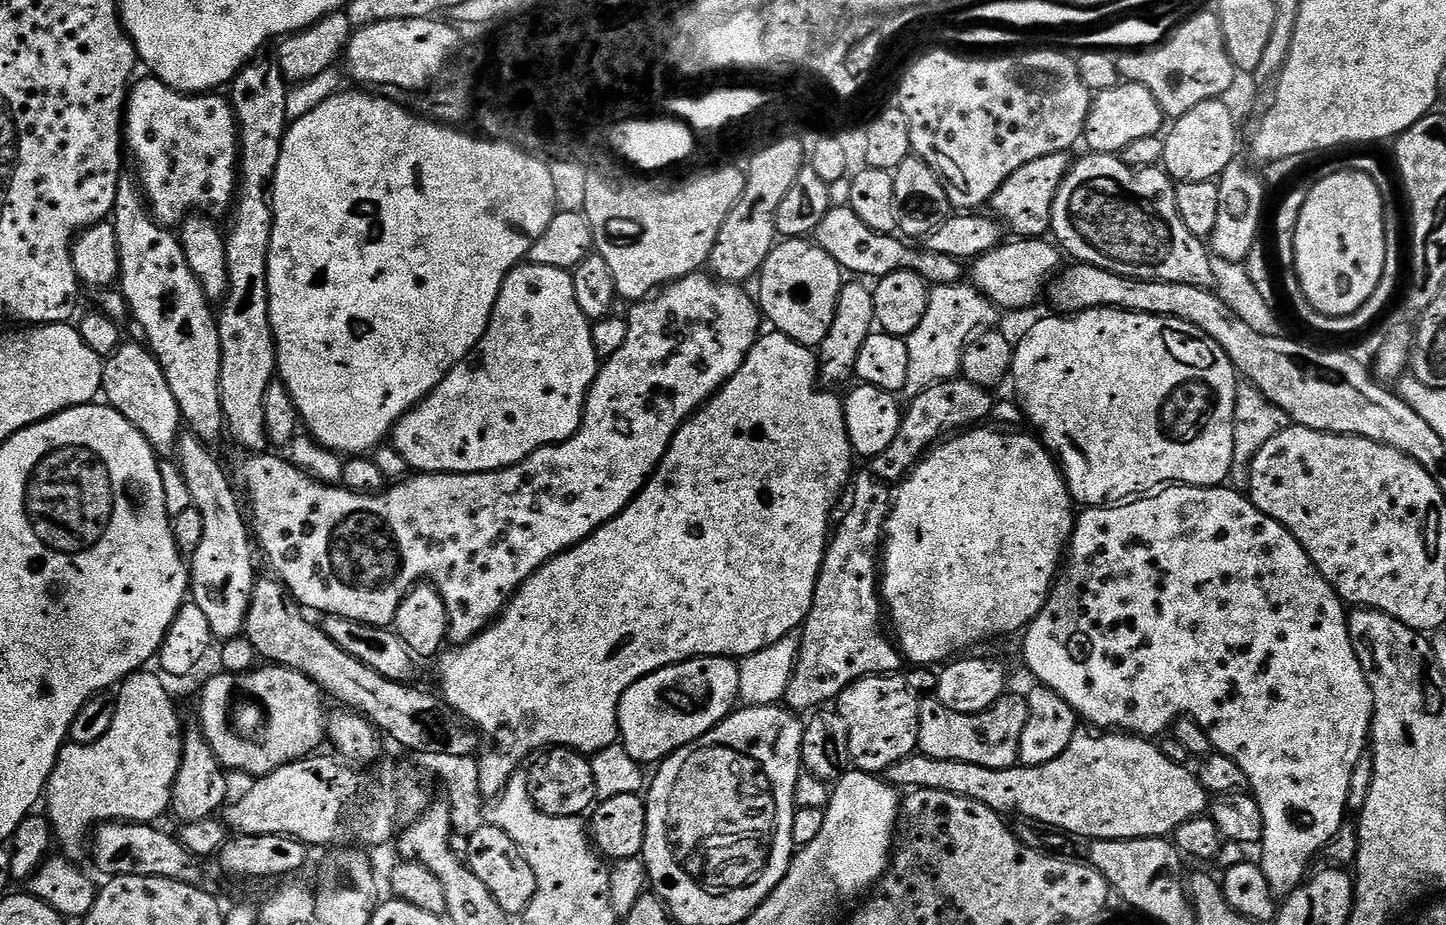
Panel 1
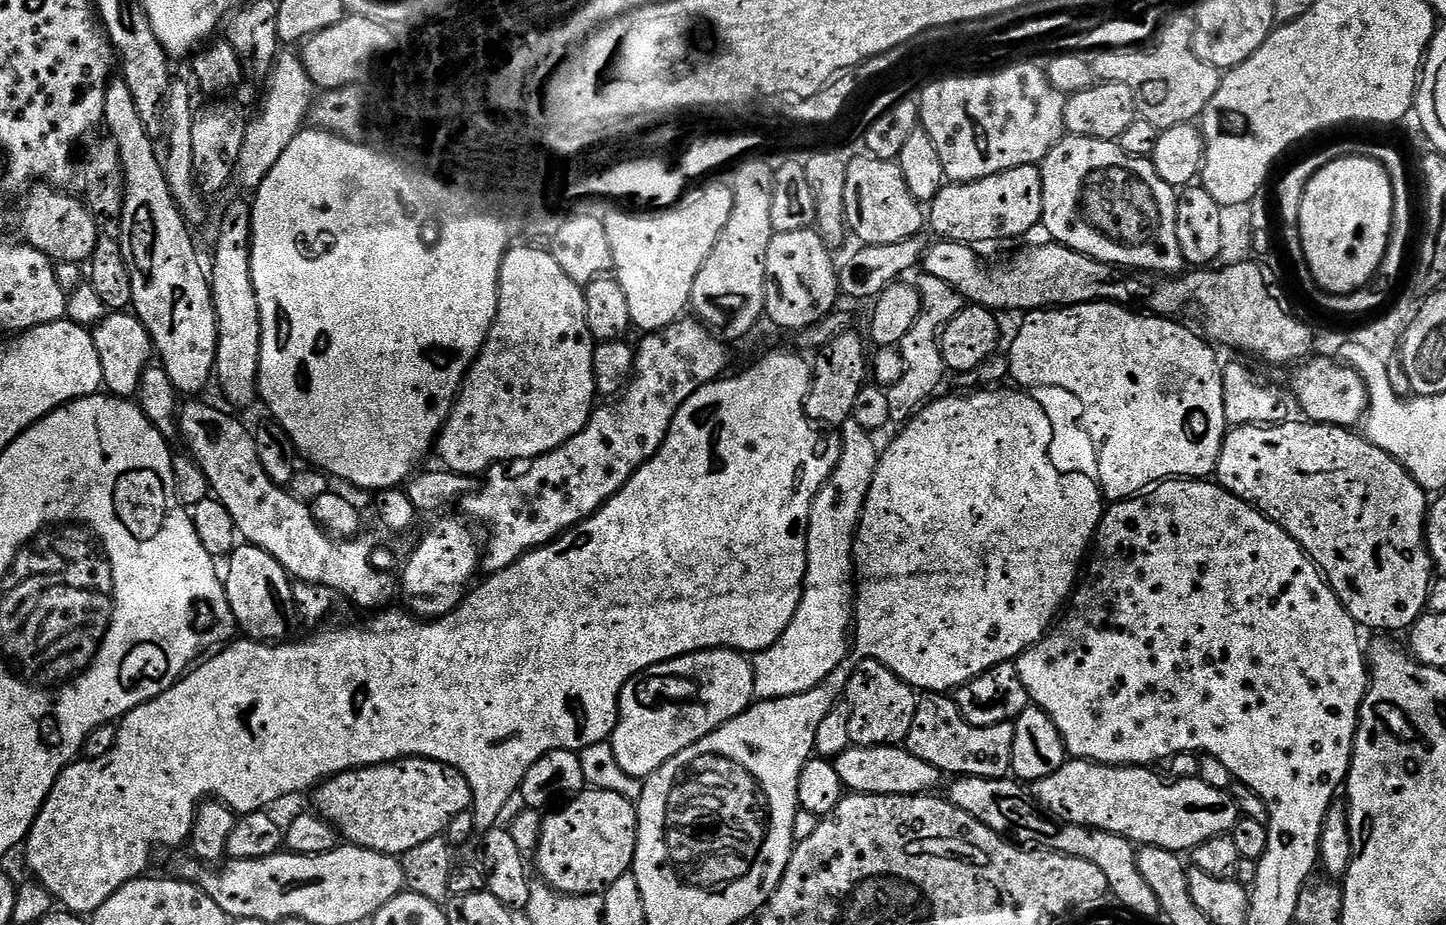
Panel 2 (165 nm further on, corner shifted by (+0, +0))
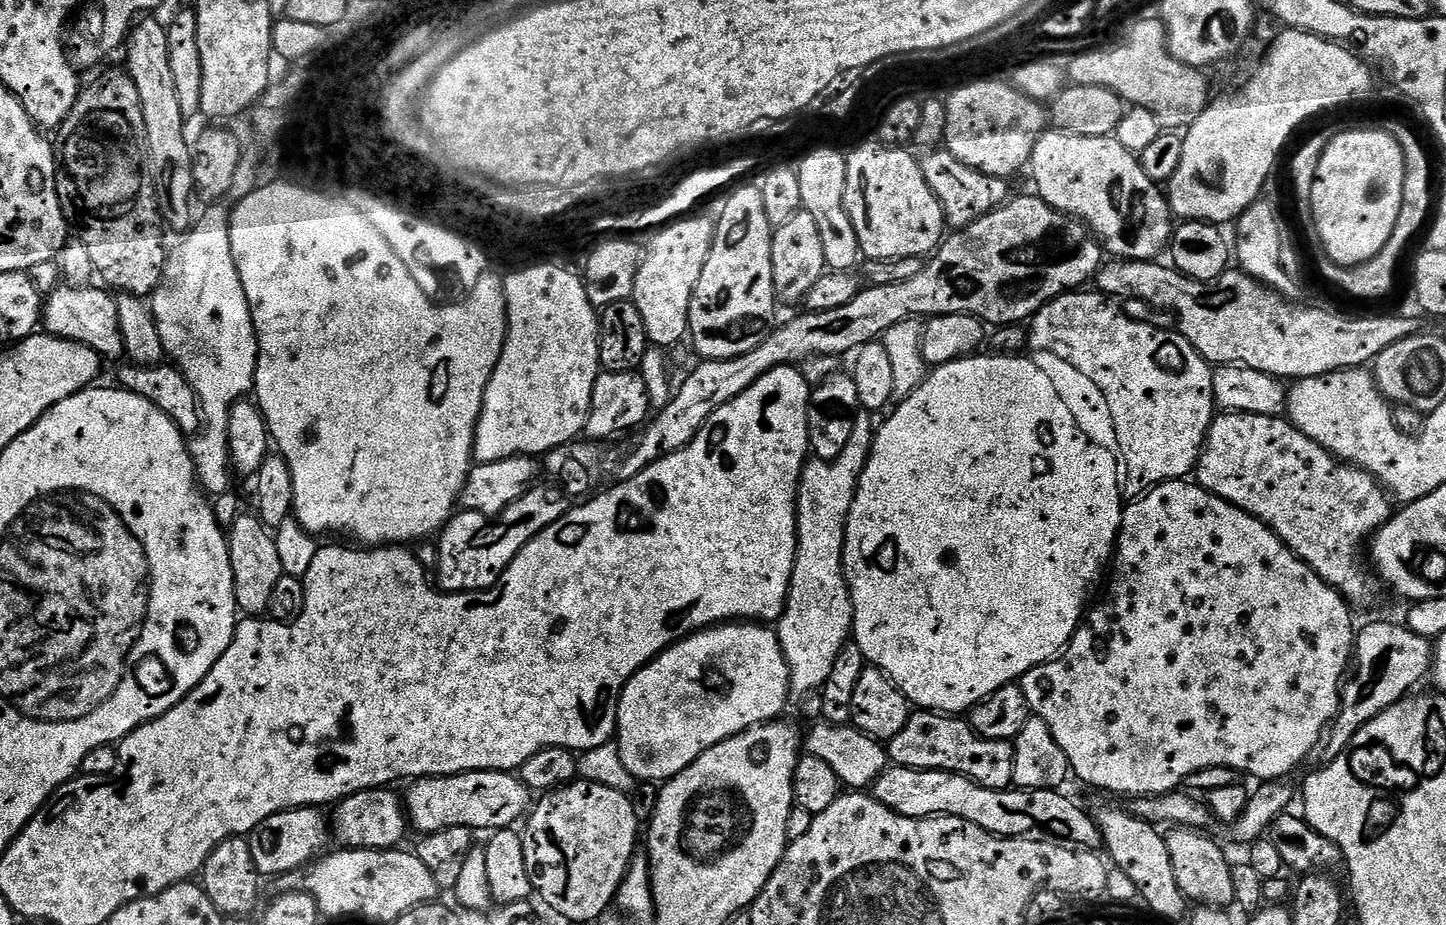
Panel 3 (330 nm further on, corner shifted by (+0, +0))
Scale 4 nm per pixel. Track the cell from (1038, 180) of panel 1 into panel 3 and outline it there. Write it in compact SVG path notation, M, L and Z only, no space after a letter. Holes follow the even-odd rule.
M932 150L928 157L920 160L920 169L926 178L926 186L934 190L938 202L944 211L947 227L952 230L968 228L978 218L990 214L995 208L1007 204L1010 199L1008 193L1009 181L1002 176L987 176L954 158L947 150Z

